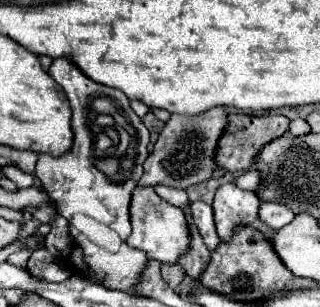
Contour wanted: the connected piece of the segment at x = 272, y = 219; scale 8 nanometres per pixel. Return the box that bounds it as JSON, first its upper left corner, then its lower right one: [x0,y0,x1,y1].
[259,202,295,228]

